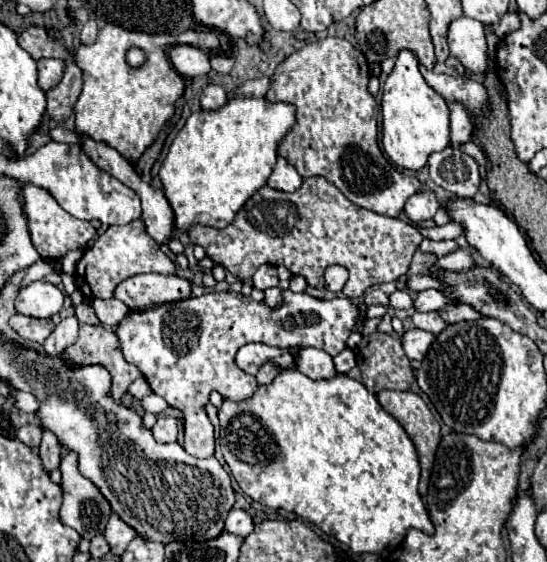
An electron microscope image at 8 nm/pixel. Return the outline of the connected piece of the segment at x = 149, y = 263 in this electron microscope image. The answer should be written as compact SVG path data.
M135 219L123 227L113 225L109 227L99 239L89 247L77 263L77 287L87 299L111 299L115 287L133 275L139 273L161 273L161 275L175 275L173 259L161 251L161 245L145 231L141 219Z

